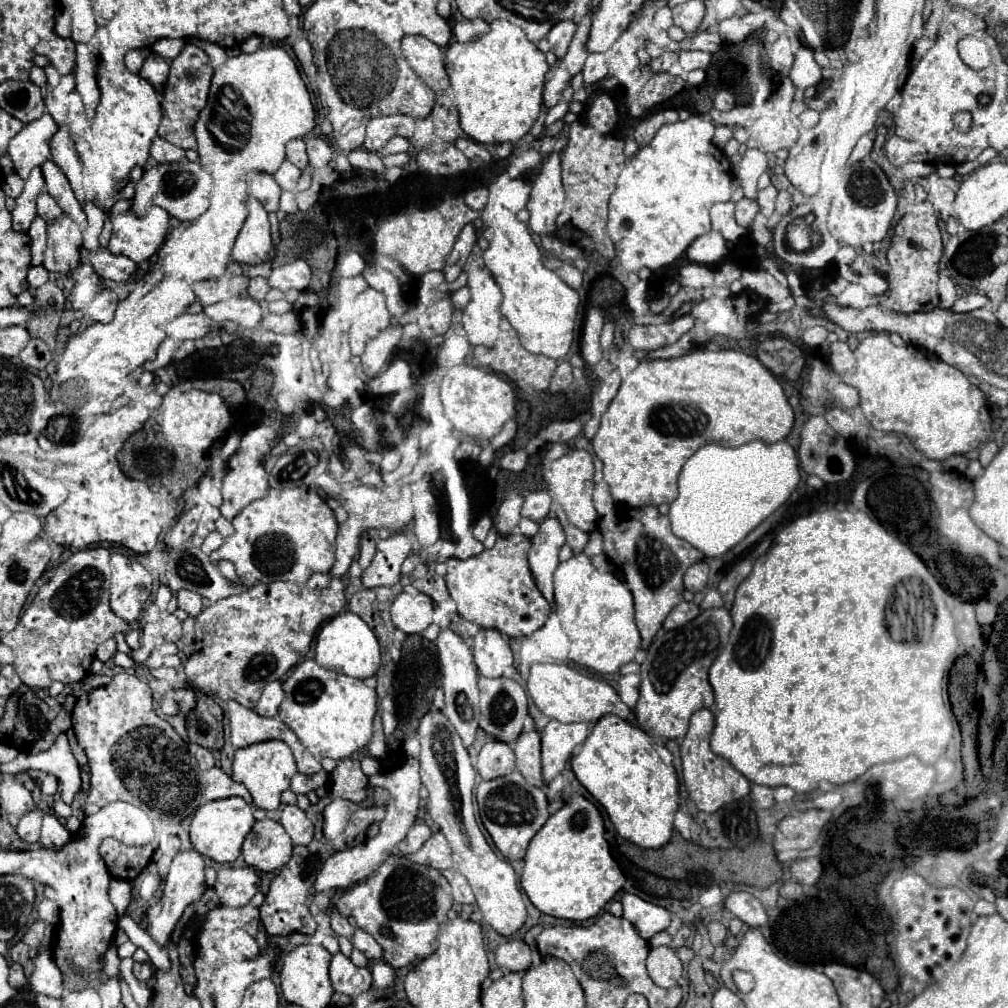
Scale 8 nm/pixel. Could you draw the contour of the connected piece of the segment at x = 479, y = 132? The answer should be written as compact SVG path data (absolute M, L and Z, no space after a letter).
M495 19L479 37L459 43L451 41L445 47L445 69L451 79L449 95L459 107L461 127L479 141L519 141L541 113L541 87L549 63L545 53L509 21Z

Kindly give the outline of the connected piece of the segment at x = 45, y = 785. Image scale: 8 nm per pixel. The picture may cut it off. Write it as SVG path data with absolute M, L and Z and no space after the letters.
M47 773L45 779L43 779L43 783L41 783L41 791L45 795L55 795L57 787L59 787L59 777L55 777L53 773Z

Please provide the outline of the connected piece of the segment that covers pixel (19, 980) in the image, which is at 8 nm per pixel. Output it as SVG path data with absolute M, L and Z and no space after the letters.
M11 965L11 971L9 971L9 985L11 987L19 987L19 985L23 985L27 979L25 979L25 975L23 975L23 967L21 965Z

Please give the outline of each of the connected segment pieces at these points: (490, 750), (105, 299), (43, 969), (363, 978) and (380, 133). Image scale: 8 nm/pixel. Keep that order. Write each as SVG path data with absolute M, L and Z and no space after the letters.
M489 741L481 747L477 755L477 773L481 779L497 779L497 777L507 777L515 771L515 753L511 745L499 743L499 741Z
M103 287L103 289L97 293L97 297L89 303L87 315L93 317L95 321L107 323L107 321L113 319L113 313L115 313L117 303L119 303L117 291L113 291L113 289L109 289L109 287Z
M41 951L39 957L35 959L35 973L31 975L31 989L35 993L43 993L47 997L59 999L63 995L63 977L57 965L53 963L51 955L47 951Z
M341 951L331 957L329 973L331 973L331 983L339 993L347 993L355 997L373 987L371 971L367 967L353 965L349 957L345 957Z
M407 115L373 117L367 125L365 147L369 151L379 151L393 137L405 137L407 141L413 141L415 129L417 129L415 117L407 117Z

